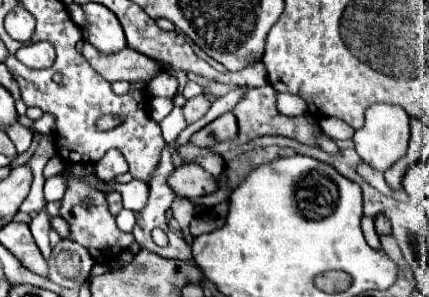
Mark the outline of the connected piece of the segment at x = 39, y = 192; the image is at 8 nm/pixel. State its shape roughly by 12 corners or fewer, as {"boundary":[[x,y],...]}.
{"boundary":[[33,181],[29,197],[19,210],[33,213],[45,209],[43,181]]}

